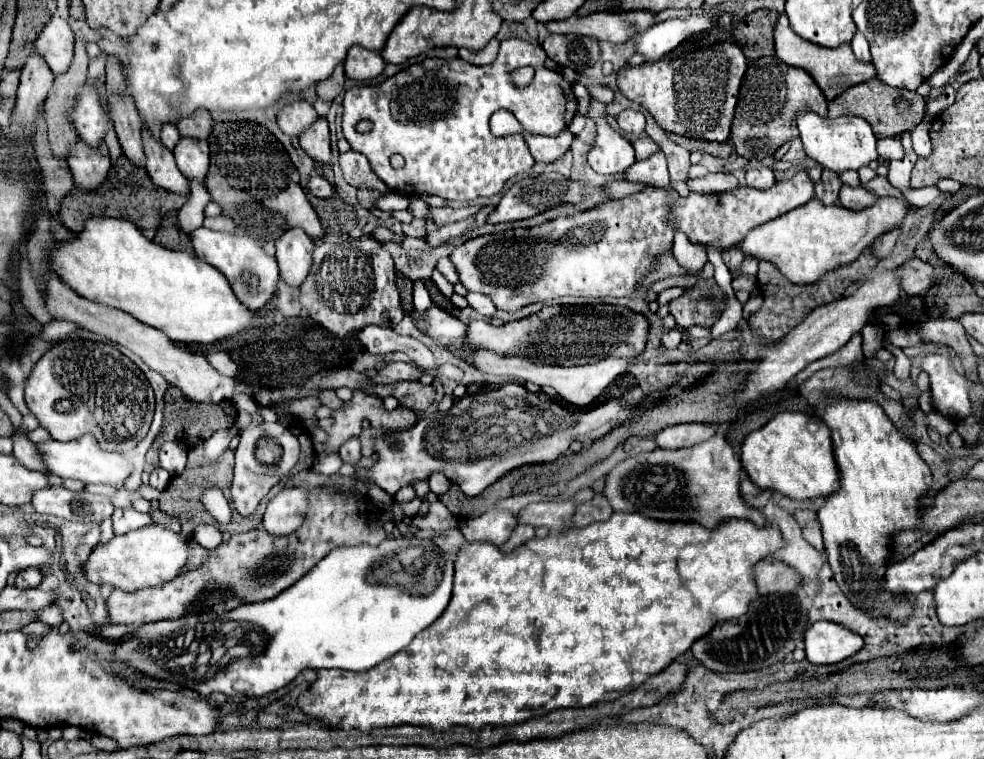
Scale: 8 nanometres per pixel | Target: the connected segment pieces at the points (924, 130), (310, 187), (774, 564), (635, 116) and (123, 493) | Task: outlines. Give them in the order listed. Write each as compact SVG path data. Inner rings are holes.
M926 114L926 118L914 128L912 132L912 144L918 156L928 156L932 146L930 146L930 138L928 138L928 130L930 130L930 114Z
M310 176L308 184L306 184L306 190L314 196L332 196L334 194L334 188L328 184L328 180L324 180L322 176Z
M772 556L762 558L754 566L754 578L758 586L758 594L794 594L800 586L802 578L782 562L774 560Z
M624 110L618 114L618 126L628 132L628 134L639 135L640 132L644 132L646 128L646 119L641 112L636 112L634 110ZM636 122L636 124L634 124ZM632 126L638 126L638 128L632 128Z
M118 490L116 496L110 500L114 508L130 508L132 506L132 496L138 494L138 492L130 492L130 490Z

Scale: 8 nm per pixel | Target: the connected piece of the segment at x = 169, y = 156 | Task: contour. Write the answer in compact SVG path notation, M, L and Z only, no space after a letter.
M142 128L142 134L144 134L144 148L146 148L146 158L148 158L146 170L152 178L152 182L158 188L164 188L172 194L190 196L188 180L180 174L180 170L174 162L174 154L166 146L156 142L146 128Z

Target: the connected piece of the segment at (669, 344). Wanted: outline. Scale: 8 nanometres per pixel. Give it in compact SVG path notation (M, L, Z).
M672 328L672 330L668 330L668 332L662 336L662 346L664 346L664 348L676 348L676 346L680 344L680 340L682 340L682 332L676 330L676 328Z

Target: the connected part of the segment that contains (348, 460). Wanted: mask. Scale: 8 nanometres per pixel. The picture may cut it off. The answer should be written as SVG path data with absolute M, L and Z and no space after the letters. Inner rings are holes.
M350 438L344 446L340 446L338 454L340 454L340 458L342 458L344 464L356 466L358 460L362 458L362 454L360 454L360 440L358 438Z

